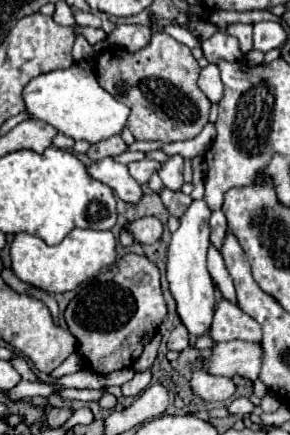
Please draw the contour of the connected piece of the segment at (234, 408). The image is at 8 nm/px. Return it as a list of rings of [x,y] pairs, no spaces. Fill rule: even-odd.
[[[245,397],[235,399],[228,407],[228,410],[231,414],[240,417],[243,417],[245,414],[250,414],[253,409],[254,404]]]

